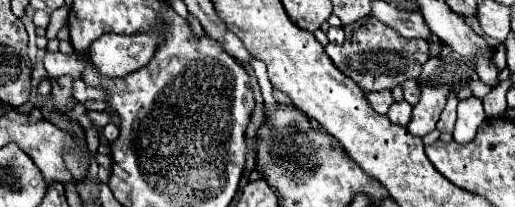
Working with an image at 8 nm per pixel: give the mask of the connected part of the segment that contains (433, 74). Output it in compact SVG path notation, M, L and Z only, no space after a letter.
M441 57L429 59L423 65L423 73L417 81L421 85L421 97L419 97L419 103L411 111L411 121L407 123L407 131L411 135L417 135L417 137L423 137L423 135L427 135L429 131L435 129L439 115L445 107L445 99L447 99L449 91L459 91L461 87L469 87L473 91L473 95L477 95L479 99L483 99L491 91L491 87L485 87L485 83L481 83L477 79L477 71L475 71L473 63L469 63L467 59L453 59L453 61L451 59L443 61Z

